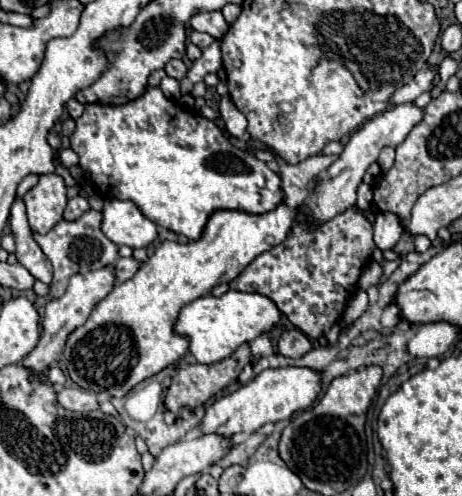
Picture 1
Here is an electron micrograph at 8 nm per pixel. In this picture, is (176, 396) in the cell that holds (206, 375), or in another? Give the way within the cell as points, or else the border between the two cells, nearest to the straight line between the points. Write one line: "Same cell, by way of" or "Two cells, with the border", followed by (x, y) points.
Same cell, by way of (201, 396)

